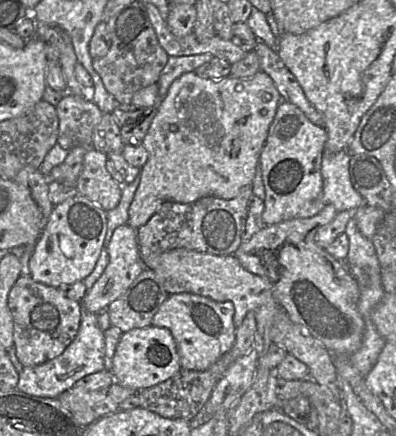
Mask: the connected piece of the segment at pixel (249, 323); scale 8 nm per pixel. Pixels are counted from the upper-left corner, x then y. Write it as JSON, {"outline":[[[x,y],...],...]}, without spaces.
{"outline":[[[248,312],[242,323],[236,328],[235,340],[226,353],[204,371],[180,369],[174,376],[148,389],[139,390],[140,407],[169,419],[192,420],[201,412],[211,397],[214,387],[229,367],[240,357],[247,355],[254,347],[256,316]]]}

